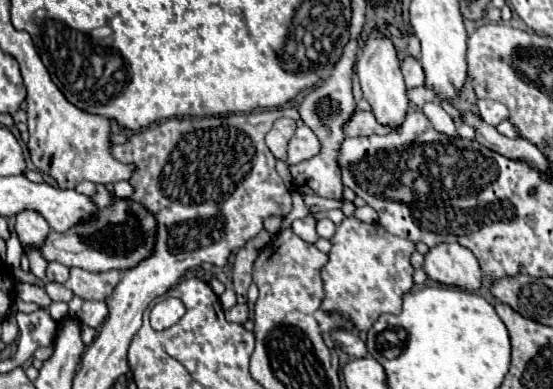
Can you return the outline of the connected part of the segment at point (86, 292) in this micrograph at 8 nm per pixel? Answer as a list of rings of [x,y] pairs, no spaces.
[[[70,268],[70,278],[64,286],[70,288],[82,300],[106,302],[112,296],[114,288],[118,286],[120,278],[122,278],[122,272],[118,272],[118,270],[88,272],[88,270],[80,270],[80,268]]]

